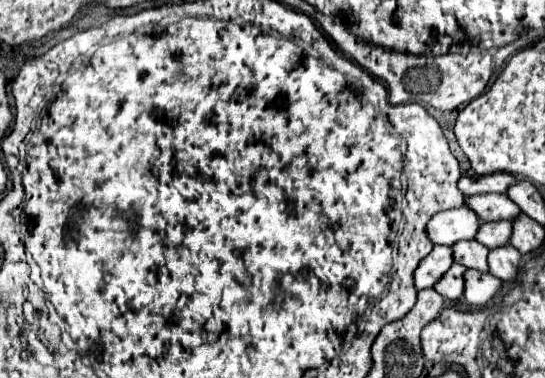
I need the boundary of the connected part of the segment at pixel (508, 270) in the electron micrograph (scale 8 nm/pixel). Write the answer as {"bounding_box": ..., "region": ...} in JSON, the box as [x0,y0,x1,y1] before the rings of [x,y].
{"bounding_box":[488,245,520,283],"region":[[[512,245],[492,249],[488,255],[488,267],[490,267],[490,273],[494,277],[502,279],[504,283],[512,283],[518,275],[518,269],[520,269],[518,249],[514,249]]]}

